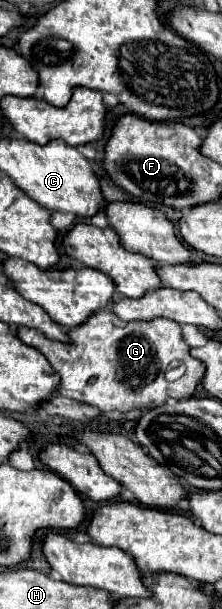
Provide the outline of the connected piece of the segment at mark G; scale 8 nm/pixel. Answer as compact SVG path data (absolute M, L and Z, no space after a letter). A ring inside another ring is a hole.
M101 309L85 323L67 331L69 343L47 339L43 333L25 327L17 327L17 337L41 351L53 365L53 371L61 377L57 393L93 405L99 411L147 411L149 407L163 405L169 397L191 397L205 371L203 365L191 357L189 345L181 339L179 323L163 317L151 321L121 321L109 309ZM173 359L183 361L187 371L181 379L167 381L165 369Z

